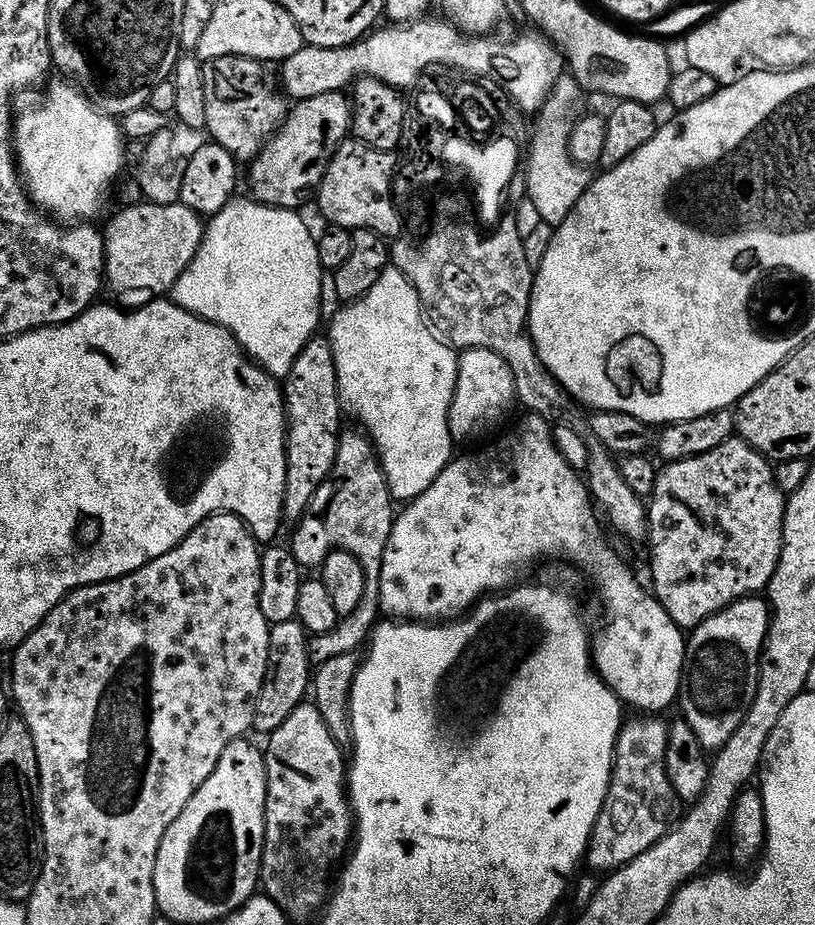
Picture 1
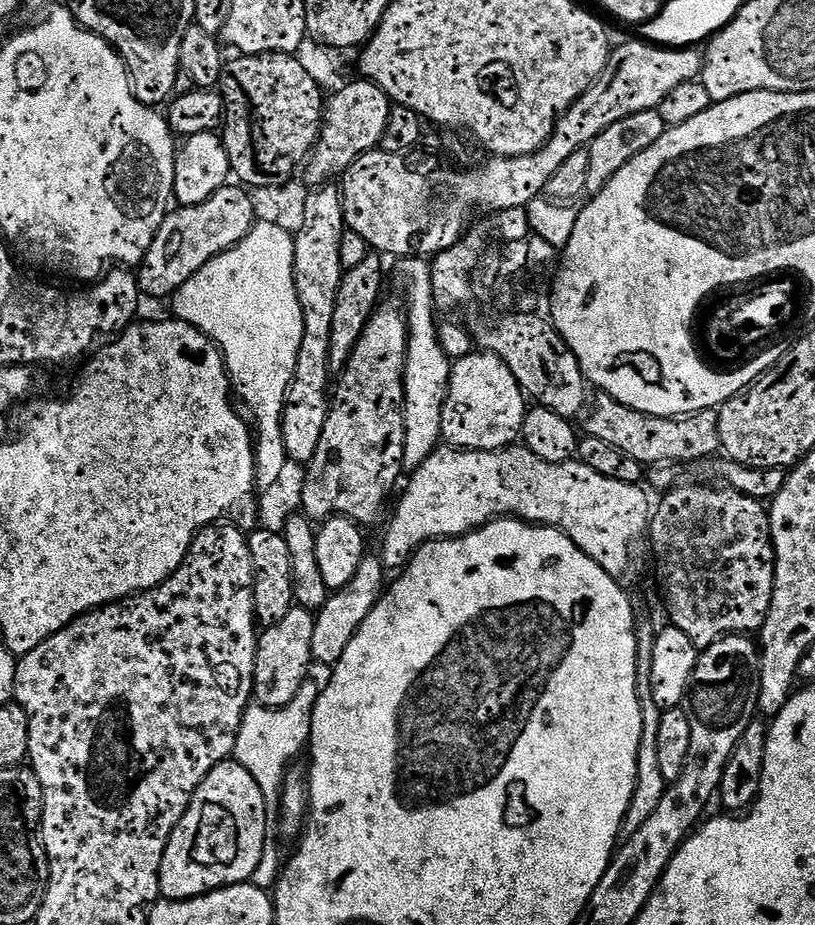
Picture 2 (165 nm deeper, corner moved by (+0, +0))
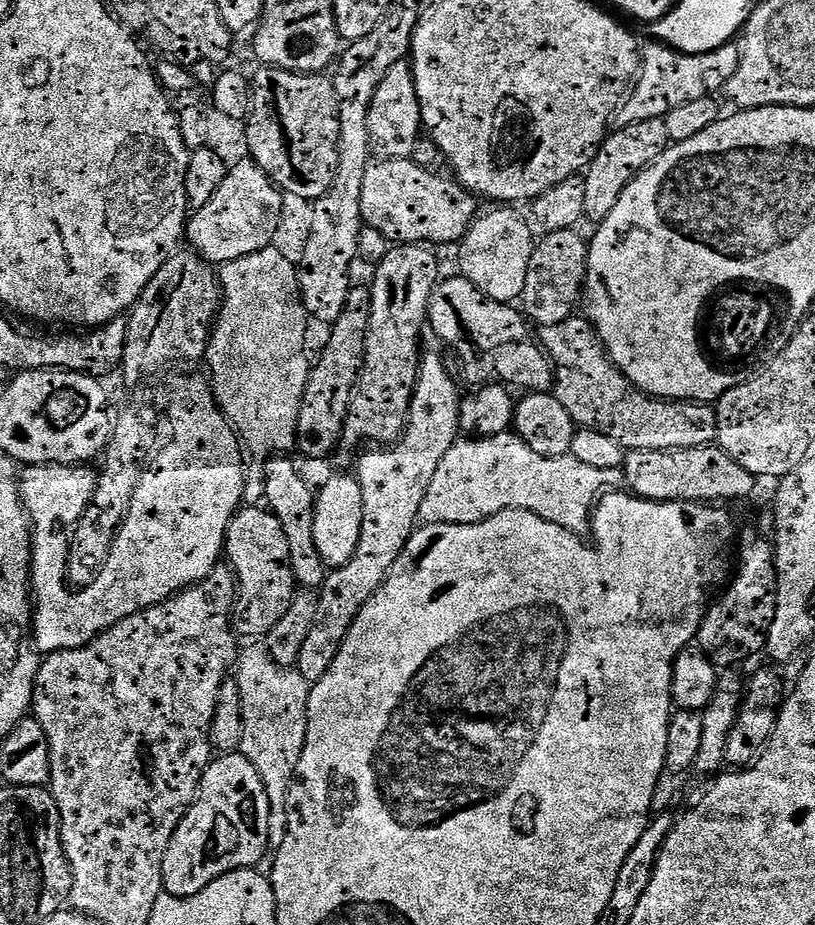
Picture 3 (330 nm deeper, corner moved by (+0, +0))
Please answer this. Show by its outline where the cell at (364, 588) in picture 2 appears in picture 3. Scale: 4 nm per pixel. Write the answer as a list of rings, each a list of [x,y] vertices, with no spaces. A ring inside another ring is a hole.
[[[425,351],[423,353],[420,370],[416,374],[416,388],[412,391],[412,405],[408,407],[408,423],[404,426],[404,433],[395,444],[391,446],[376,446],[368,452],[356,464],[354,475],[357,482],[362,486],[362,538],[358,538],[358,550],[354,550],[354,558],[350,558],[350,562],[346,562],[346,566],[341,568],[333,568],[325,575],[324,584],[318,590],[318,610],[315,615],[314,624],[310,626],[310,632],[306,636],[306,640],[302,643],[301,654],[295,665],[297,672],[302,674],[302,678],[306,678],[310,682],[315,682],[324,677],[326,670],[330,670],[330,666],[334,666],[334,658],[338,658],[338,654],[344,645],[344,639],[348,636],[348,632],[354,626],[354,622],[358,618],[358,614],[366,606],[366,602],[370,602],[370,598],[375,596],[376,591],[384,584],[384,579],[390,574],[390,570],[394,566],[394,562],[398,562],[398,554],[402,554],[402,550],[406,546],[406,542],[412,537],[414,529],[417,527],[420,519],[420,507],[422,506],[422,498],[426,498],[426,490],[430,490],[430,481],[434,478],[434,470],[438,470],[438,462],[442,462],[442,458],[446,458],[446,454],[450,450],[450,446],[456,443],[461,435],[460,427],[460,408],[462,401],[462,393],[456,389],[456,384],[452,381],[452,376],[448,373],[448,368],[444,365],[444,360],[436,352]]]

